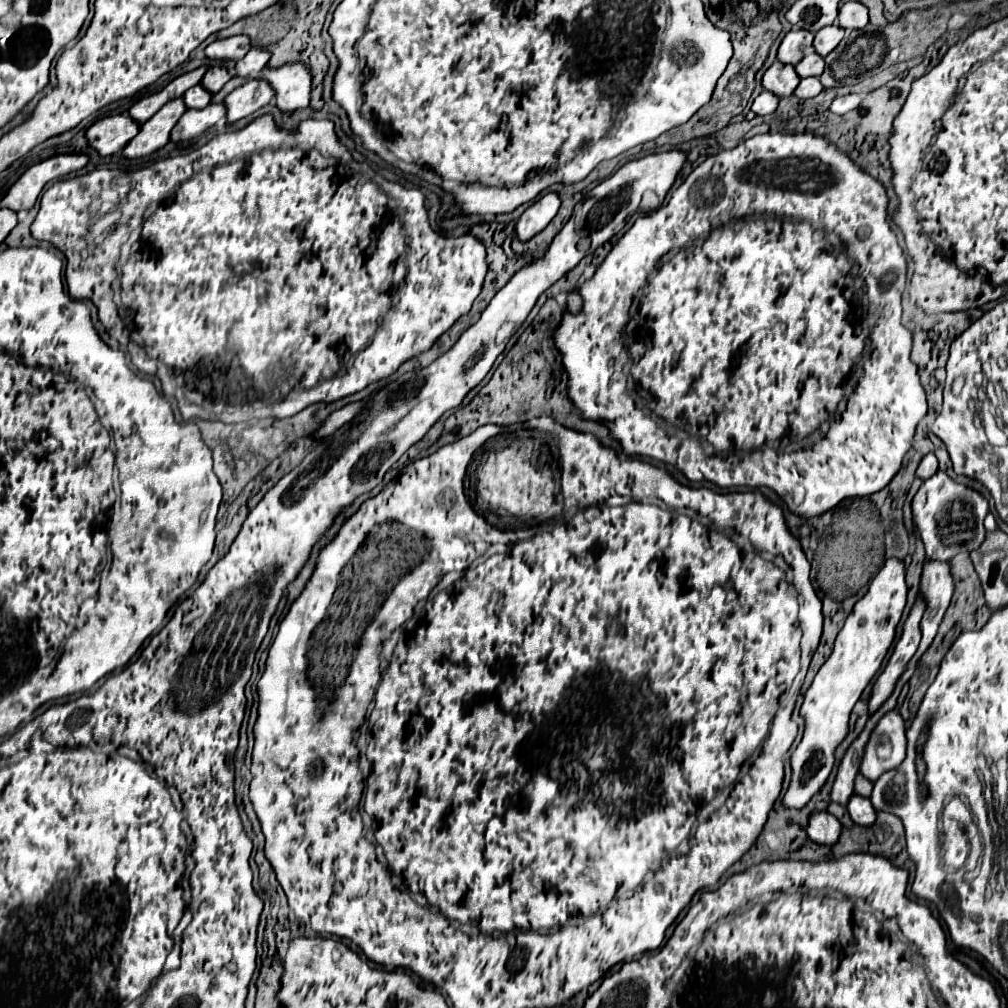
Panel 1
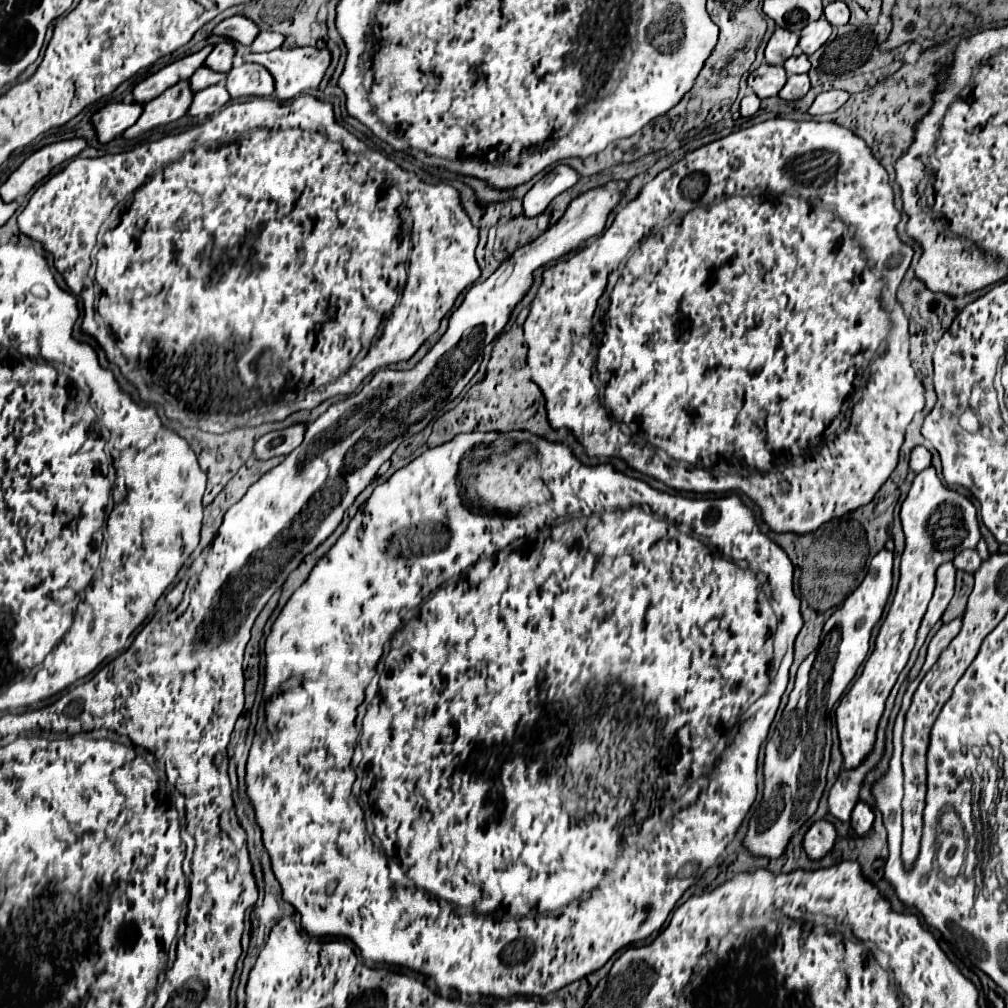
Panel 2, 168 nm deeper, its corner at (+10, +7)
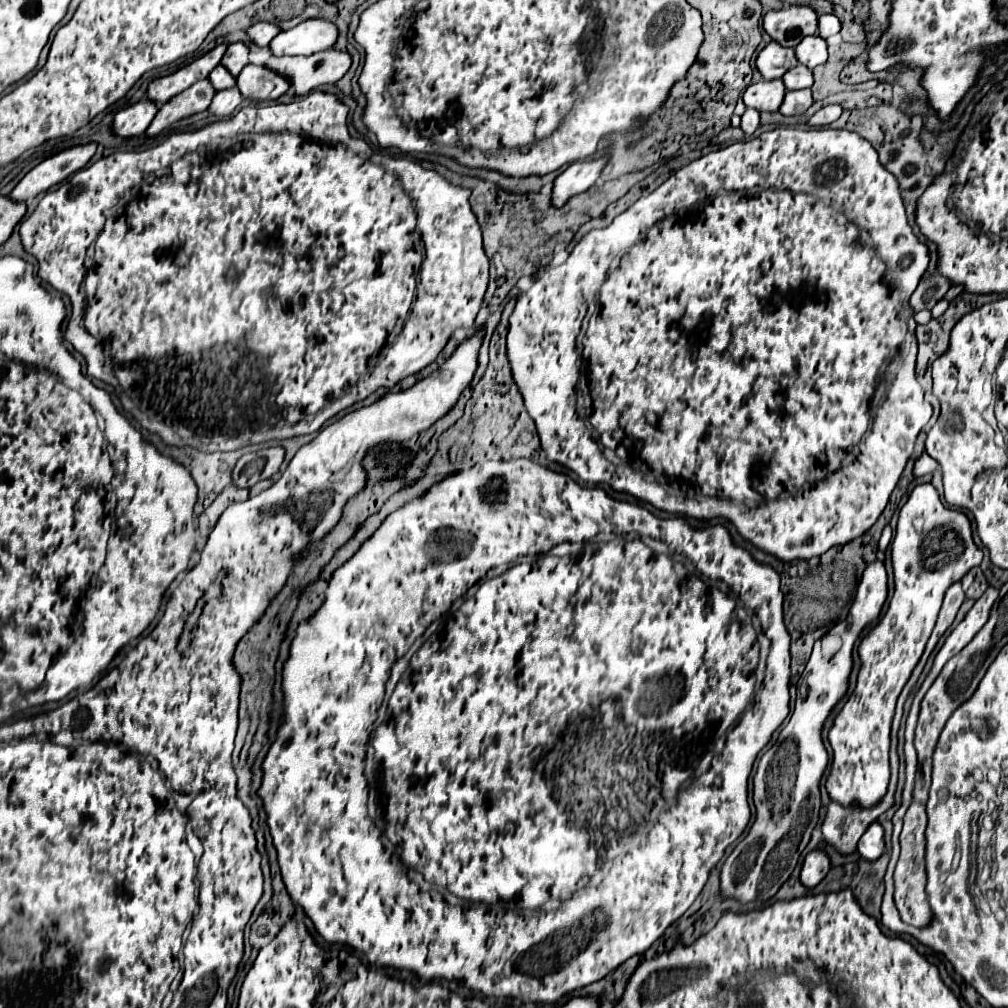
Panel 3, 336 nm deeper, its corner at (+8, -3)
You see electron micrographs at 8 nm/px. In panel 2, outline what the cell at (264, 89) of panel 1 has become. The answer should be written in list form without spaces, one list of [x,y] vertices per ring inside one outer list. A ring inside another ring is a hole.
[[[243,64],[233,68],[227,74],[229,96],[271,96],[273,94],[273,76],[261,64]]]

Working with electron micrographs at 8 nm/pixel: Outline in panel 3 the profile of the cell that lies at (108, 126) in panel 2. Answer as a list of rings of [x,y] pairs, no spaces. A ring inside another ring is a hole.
[[[141,100],[141,102],[137,102],[137,104],[133,104],[133,106],[115,114],[113,132],[117,136],[123,136],[123,138],[141,136],[149,128],[157,110],[159,108],[153,100]]]

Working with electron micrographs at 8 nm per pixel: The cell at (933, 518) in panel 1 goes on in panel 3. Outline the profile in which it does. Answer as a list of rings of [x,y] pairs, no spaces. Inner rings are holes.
[[[919,484],[909,494],[905,506],[899,510],[899,522],[897,522],[897,532],[895,532],[893,546],[891,546],[891,558],[893,558],[895,592],[889,602],[889,610],[877,622],[877,626],[873,626],[867,632],[867,636],[859,642],[857,654],[861,660],[861,668],[857,674],[855,690],[849,696],[849,700],[845,702],[845,706],[839,710],[839,714],[833,720],[833,726],[829,730],[833,762],[831,762],[831,772],[827,776],[825,788],[827,788],[829,798],[845,808],[849,808],[853,804],[857,804],[861,808],[875,808],[881,802],[881,798],[885,796],[887,786],[889,786],[889,774],[891,774],[891,770],[889,770],[889,734],[891,734],[891,722],[895,716],[897,698],[925,650],[925,644],[935,626],[935,620],[937,620],[937,614],[943,604],[943,596],[945,596],[947,588],[951,584],[959,582],[971,568],[979,566],[983,552],[973,542],[969,518],[959,510],[945,508],[945,504],[941,502],[933,484]]]

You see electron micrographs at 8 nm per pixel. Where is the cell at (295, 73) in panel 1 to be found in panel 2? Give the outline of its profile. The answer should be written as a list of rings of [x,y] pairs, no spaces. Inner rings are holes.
[[[277,48],[263,54],[245,54],[243,62],[255,62],[265,66],[275,78],[275,96],[279,100],[289,100],[307,90],[315,90],[319,86],[331,62],[331,54],[329,50],[321,50],[321,48]]]

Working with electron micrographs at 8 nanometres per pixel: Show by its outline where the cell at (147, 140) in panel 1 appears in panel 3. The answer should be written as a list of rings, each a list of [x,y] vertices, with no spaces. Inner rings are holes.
[[[207,78],[195,82],[191,88],[187,88],[185,92],[181,92],[177,96],[173,96],[169,102],[165,102],[159,108],[157,116],[153,118],[153,122],[151,122],[151,126],[147,128],[145,134],[147,136],[157,136],[161,130],[171,126],[173,122],[207,110],[213,96],[215,96],[215,88],[211,86],[211,82]]]

